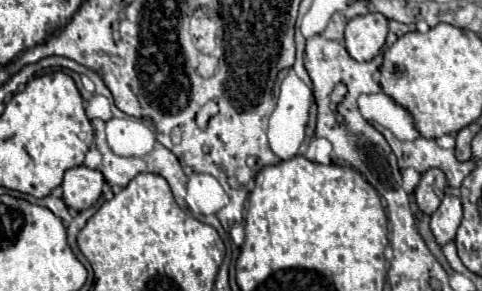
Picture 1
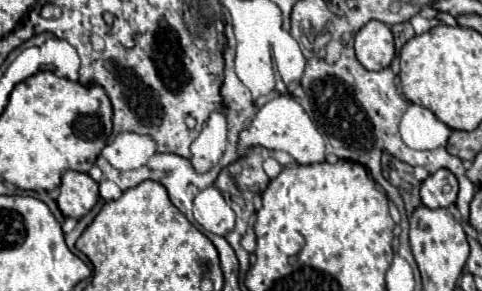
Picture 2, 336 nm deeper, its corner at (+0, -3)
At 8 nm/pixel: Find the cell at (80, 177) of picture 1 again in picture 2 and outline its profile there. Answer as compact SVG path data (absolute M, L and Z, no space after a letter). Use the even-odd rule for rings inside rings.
M66 171L62 175L60 195L56 199L64 217L80 219L98 201L98 183L88 173Z

